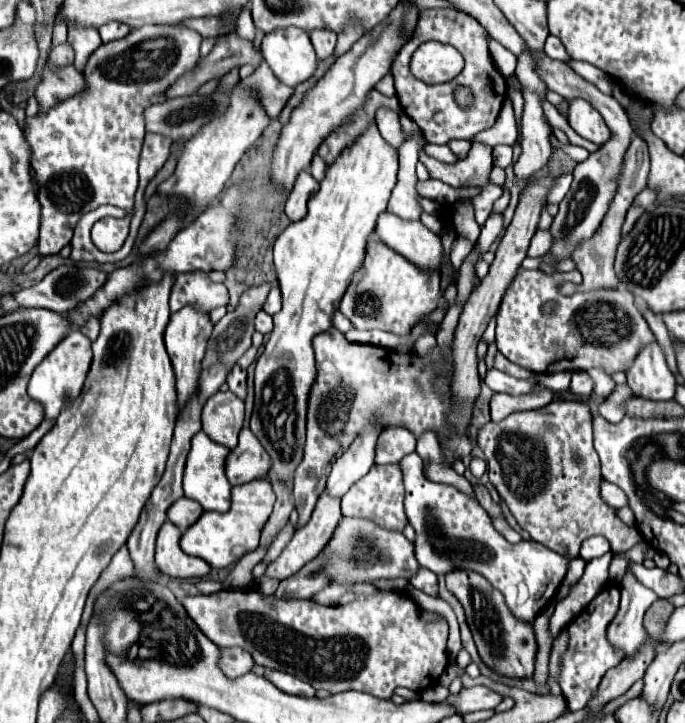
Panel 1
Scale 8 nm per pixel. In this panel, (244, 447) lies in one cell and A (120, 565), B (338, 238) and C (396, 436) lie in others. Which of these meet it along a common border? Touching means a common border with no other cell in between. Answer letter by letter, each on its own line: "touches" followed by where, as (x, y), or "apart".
A: apart
B: touches (264, 449)
C: apart

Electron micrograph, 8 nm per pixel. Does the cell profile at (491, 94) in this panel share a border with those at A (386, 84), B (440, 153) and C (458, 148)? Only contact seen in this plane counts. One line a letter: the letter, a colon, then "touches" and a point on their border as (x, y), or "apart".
A: touches (394, 82)
B: touches (437, 143)
C: touches (458, 138)

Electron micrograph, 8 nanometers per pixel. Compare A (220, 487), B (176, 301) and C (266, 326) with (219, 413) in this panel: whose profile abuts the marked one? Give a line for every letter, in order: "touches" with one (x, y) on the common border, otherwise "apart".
A: touches (214, 441)
B: apart
C: apart

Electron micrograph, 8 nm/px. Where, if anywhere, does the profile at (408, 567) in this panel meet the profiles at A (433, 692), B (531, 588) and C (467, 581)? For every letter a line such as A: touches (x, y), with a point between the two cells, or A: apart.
A: apart
B: touches (414, 555)
C: apart

